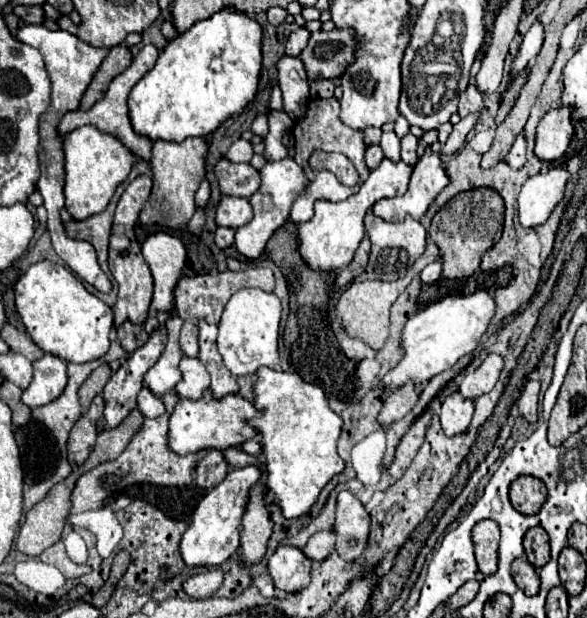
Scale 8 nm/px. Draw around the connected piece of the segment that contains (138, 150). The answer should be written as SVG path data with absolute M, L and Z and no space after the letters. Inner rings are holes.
M144 45L144 47L140 49L140 53L134 57L134 61L130 63L130 67L128 67L124 73L120 73L118 77L112 79L112 83L110 83L110 87L108 87L108 91L106 91L106 95L104 95L102 101L98 101L98 103L96 103L94 107L90 107L88 111L70 111L70 113L66 113L66 115L60 119L60 125L58 125L58 129L56 129L58 135L66 135L66 133L70 133L70 131L74 131L74 129L78 129L78 127L82 127L82 125L92 125L92 127L96 127L96 129L102 131L102 133L110 133L110 135L118 137L138 159L148 161L148 159L150 159L152 141L134 133L134 129L132 129L132 125L130 125L130 115L128 115L126 99L128 99L132 87L154 67L156 59L158 59L158 49L156 49L154 45Z

